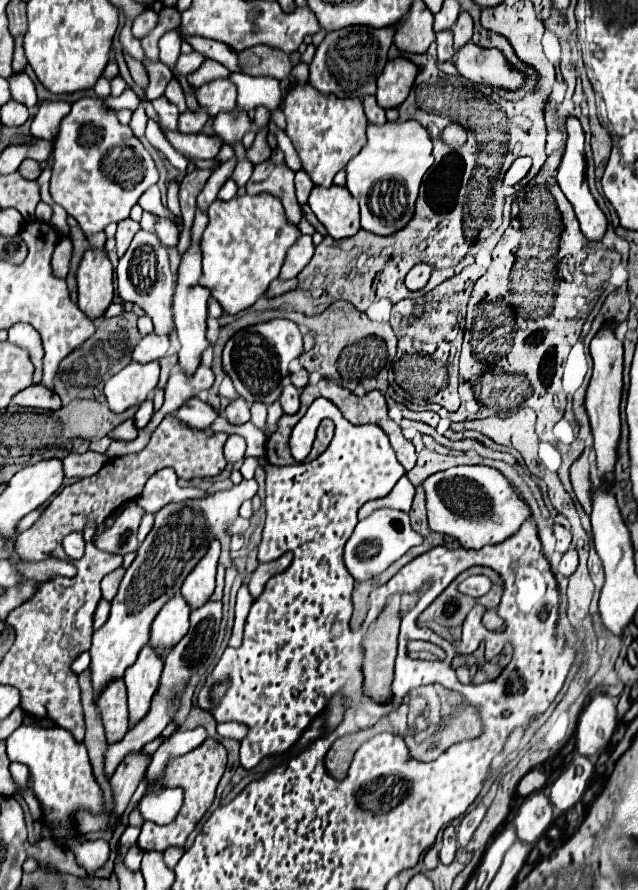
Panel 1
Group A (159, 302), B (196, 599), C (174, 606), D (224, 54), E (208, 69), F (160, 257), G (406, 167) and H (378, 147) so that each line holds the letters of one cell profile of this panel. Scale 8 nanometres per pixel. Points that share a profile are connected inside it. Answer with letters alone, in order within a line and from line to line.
A F
B
C
D
E
G H

